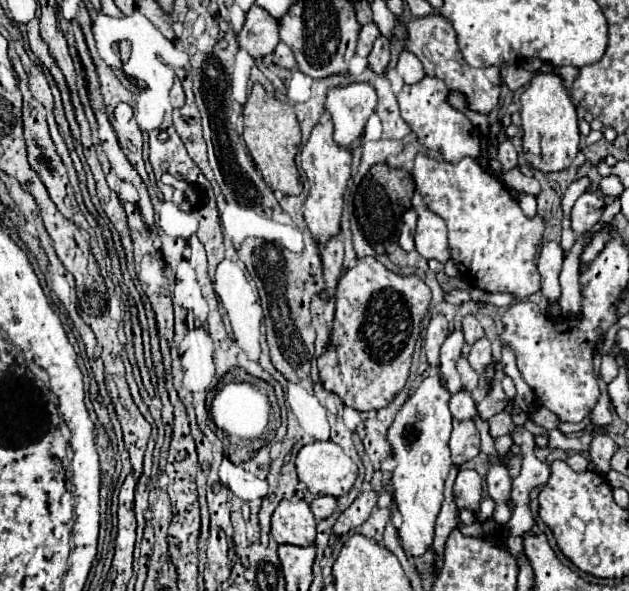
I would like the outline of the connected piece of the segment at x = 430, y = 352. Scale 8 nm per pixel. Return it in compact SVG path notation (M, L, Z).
M442 314L432 316L426 334L424 334L424 352L428 358L428 364L432 368L438 368L438 356L440 356L440 346L448 336L448 322Z

